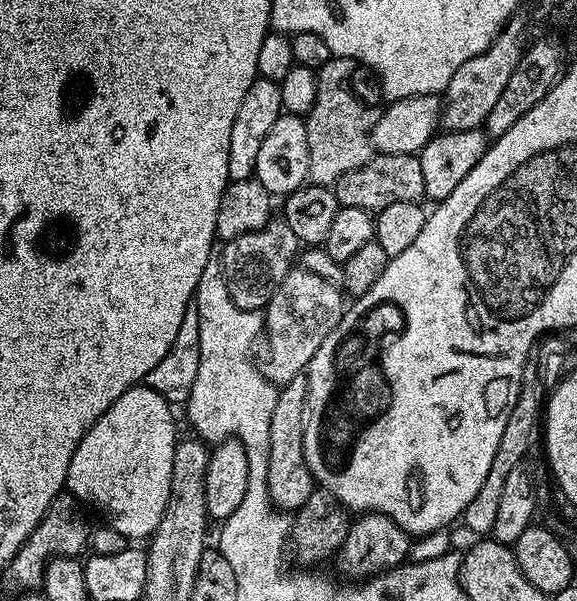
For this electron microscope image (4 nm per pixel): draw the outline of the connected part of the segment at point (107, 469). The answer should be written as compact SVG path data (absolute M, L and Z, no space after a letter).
M147 386L129 388L124 394L120 394L120 398L116 398L116 402L112 402L112 406L108 406L106 413L88 429L84 434L84 438L76 446L76 454L72 454L72 462L68 462L65 491L73 496L75 501L82 503L83 500L84 503L91 504L94 508L99 508L106 515L106 518L104 518L105 523L118 530L120 534L124 534L130 542L142 542L153 536L158 528L158 524L162 521L162 515L166 512L166 506L170 502L172 454L174 453L176 443L176 435L174 436L174 416L170 411L172 411L171 403L166 401L156 390Z

